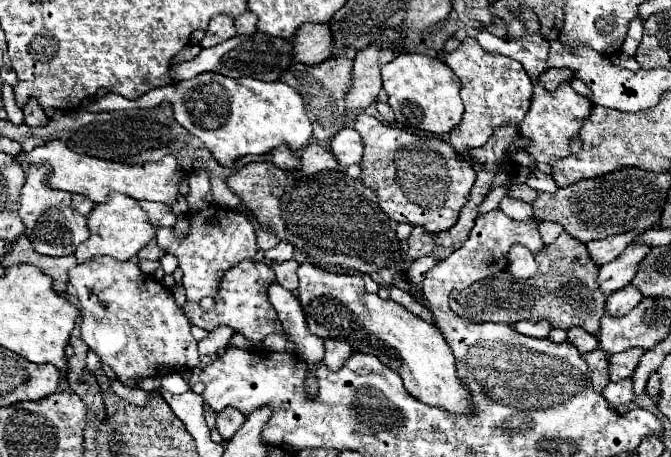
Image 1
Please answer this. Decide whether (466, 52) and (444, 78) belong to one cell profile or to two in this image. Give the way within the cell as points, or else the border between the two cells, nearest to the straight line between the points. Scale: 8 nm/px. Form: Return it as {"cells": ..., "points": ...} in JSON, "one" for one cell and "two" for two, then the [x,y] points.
{"cells":"two","points":[[441,60],[460,79],[460,96],[465,108],[461,122],[452,131],[449,131],[449,134],[445,137]]}

